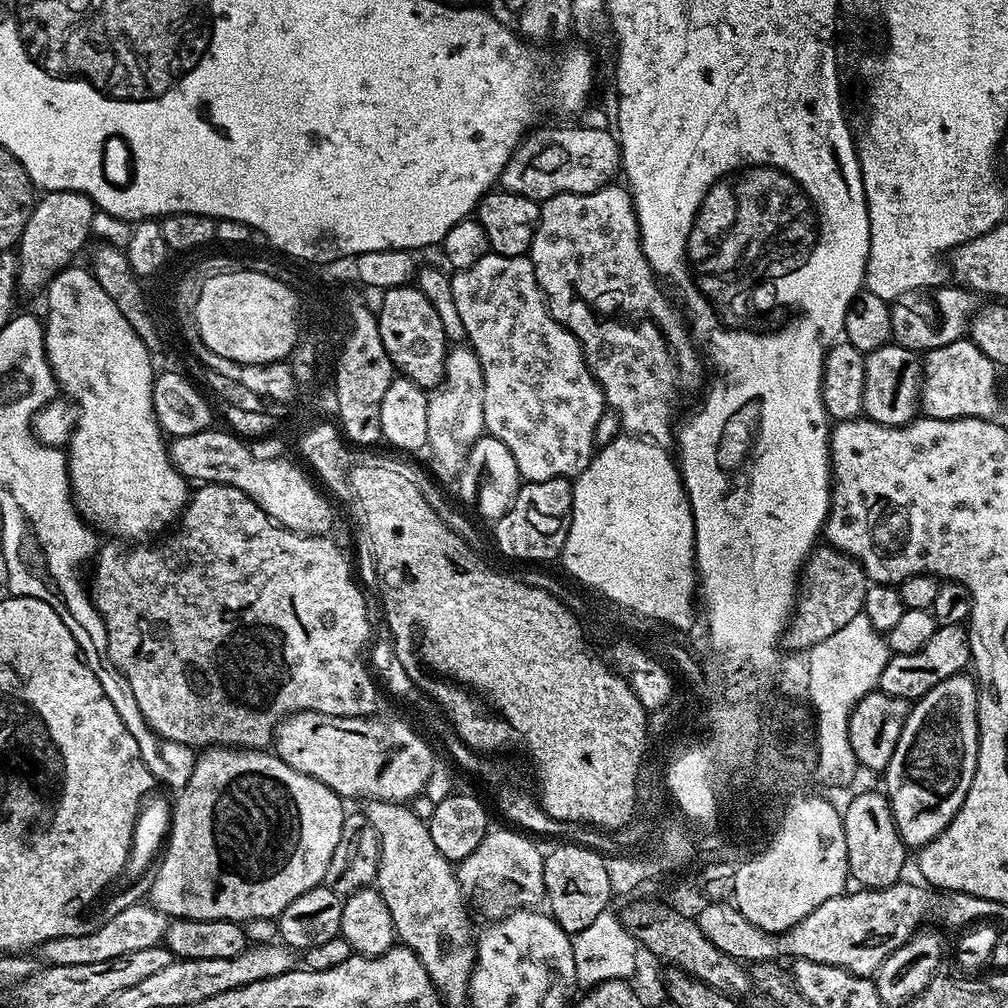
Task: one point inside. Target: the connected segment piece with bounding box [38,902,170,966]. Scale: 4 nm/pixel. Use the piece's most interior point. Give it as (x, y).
(138, 926)

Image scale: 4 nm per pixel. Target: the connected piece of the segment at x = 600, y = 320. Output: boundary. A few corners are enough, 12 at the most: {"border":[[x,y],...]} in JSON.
{"border":[[624,186],[543,201],[530,259],[623,431],[704,368]]}

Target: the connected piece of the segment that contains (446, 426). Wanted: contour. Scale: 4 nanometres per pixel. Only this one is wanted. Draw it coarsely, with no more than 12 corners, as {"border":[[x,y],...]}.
{"border":[[456,346],[429,395],[427,447],[453,470],[485,435],[484,375]]}

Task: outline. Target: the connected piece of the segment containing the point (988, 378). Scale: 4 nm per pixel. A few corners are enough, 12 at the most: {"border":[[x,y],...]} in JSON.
{"border":[[971,338],[922,360],[920,406],[993,419],[997,365]]}

